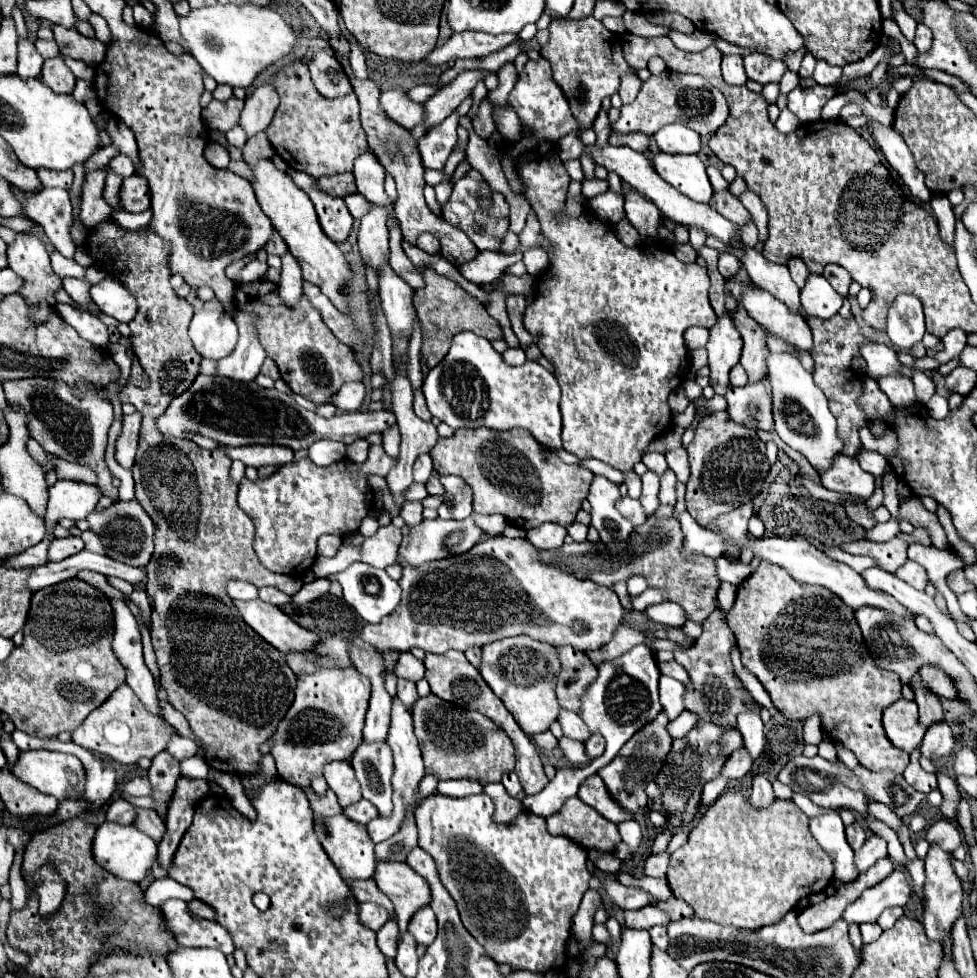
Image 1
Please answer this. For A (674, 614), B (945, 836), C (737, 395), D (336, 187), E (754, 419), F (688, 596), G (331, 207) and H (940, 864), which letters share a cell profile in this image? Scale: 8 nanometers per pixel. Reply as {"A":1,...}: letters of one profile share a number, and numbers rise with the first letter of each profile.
{"A":1,"B":2,"C":3,"D":4,"E":3,"F":5,"G":6,"H":7}

